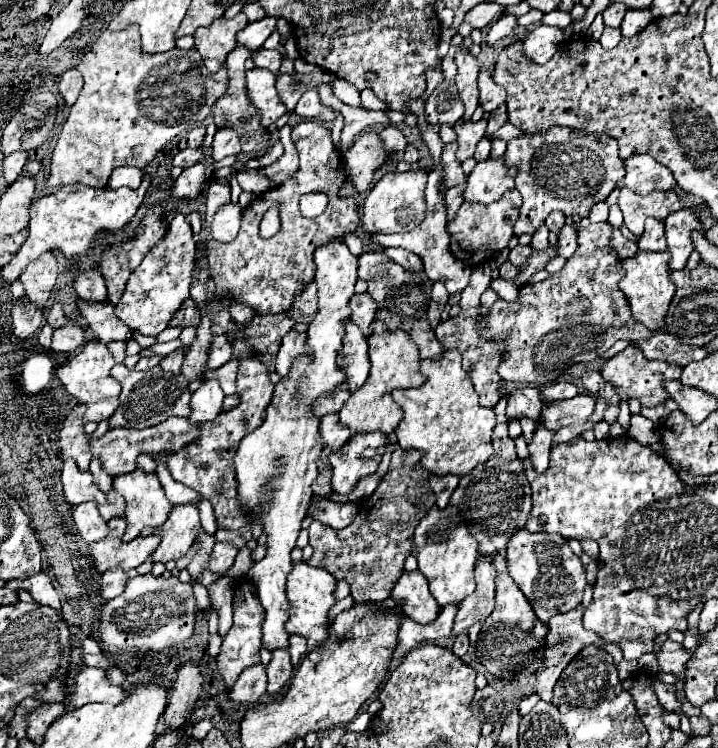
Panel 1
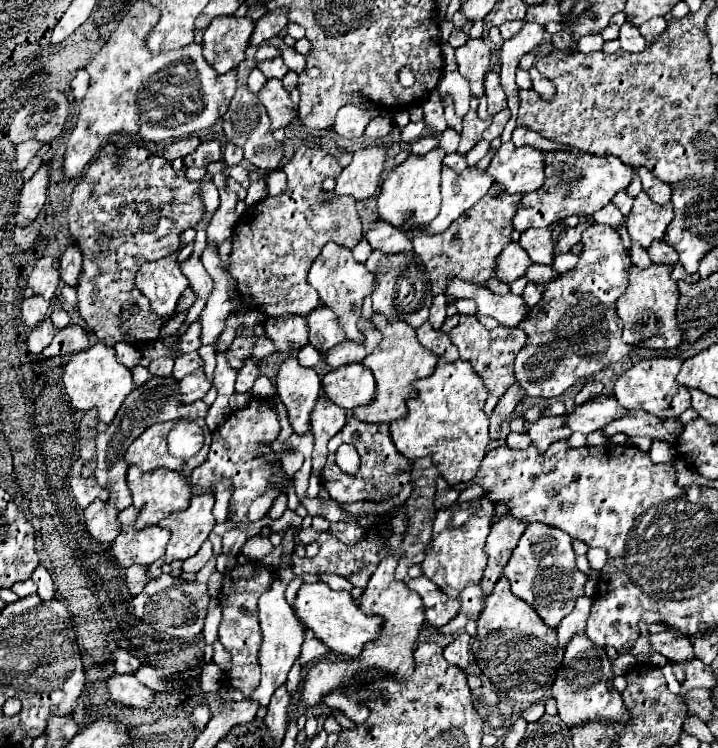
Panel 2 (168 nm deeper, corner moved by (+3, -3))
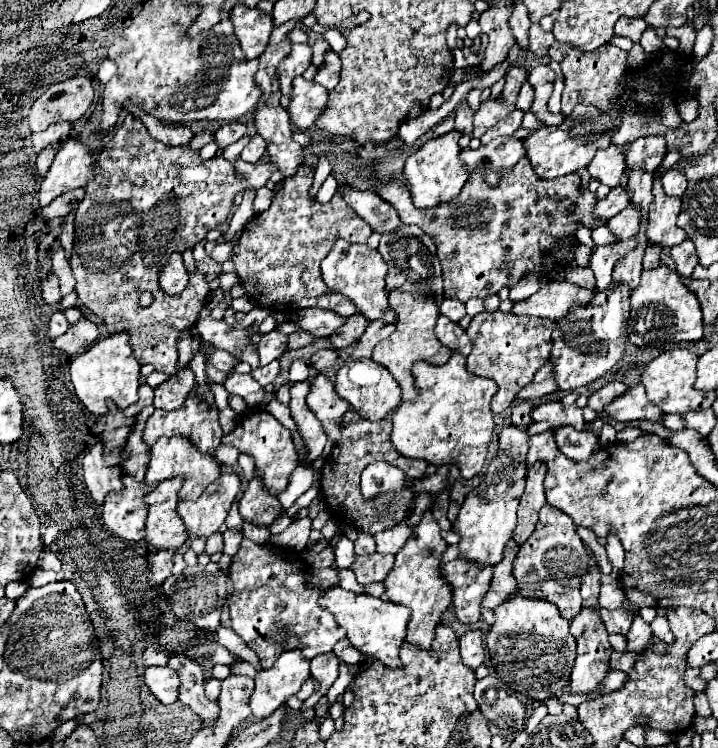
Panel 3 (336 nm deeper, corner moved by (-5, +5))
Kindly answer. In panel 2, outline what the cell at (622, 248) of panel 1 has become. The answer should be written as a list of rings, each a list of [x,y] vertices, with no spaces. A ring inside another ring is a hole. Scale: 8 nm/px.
[[[632,246],[630,248],[630,258],[632,258],[632,264],[636,264],[638,268],[646,268],[646,266],[652,264],[648,252],[644,248],[640,248],[640,246]]]

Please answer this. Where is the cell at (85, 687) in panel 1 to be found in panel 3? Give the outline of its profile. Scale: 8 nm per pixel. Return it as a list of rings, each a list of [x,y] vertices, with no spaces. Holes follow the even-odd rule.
[[[146,668],[144,674],[146,686],[152,690],[152,694],[162,704],[172,704],[178,700],[178,688],[180,688],[180,676],[172,668]]]

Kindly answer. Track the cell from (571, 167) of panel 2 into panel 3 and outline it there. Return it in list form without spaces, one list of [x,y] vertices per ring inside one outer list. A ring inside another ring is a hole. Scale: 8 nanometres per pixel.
[[[640,136],[630,144],[626,152],[626,170],[632,166],[644,166],[644,170],[656,172],[666,156],[666,138],[664,136]]]

